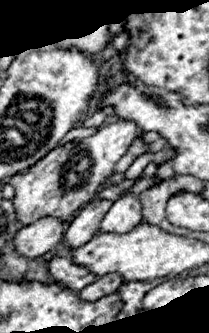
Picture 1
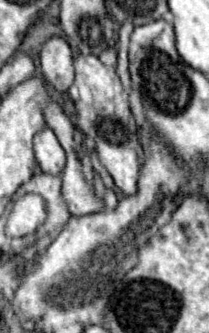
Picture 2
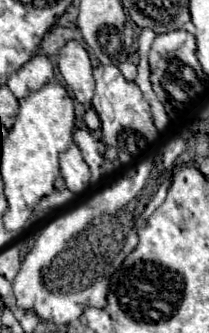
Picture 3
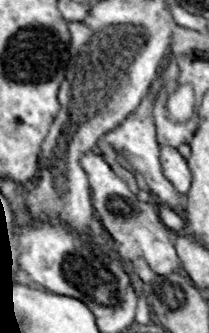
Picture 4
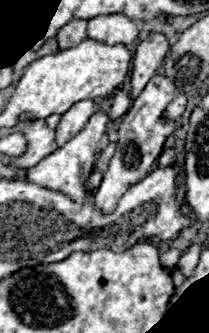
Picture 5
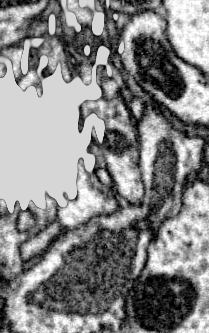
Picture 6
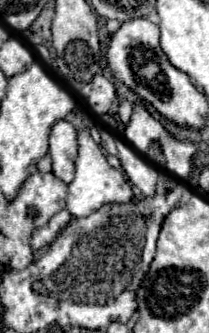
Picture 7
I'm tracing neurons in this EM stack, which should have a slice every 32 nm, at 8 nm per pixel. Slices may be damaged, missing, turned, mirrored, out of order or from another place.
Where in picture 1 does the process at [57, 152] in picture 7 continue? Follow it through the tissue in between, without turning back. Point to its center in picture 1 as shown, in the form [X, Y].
[123, 215]

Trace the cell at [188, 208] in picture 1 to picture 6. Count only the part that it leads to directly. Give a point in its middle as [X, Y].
[26, 219]

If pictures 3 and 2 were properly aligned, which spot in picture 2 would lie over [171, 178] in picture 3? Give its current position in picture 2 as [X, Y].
[177, 203]

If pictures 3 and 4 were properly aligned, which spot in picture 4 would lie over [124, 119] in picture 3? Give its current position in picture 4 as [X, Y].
[137, 228]

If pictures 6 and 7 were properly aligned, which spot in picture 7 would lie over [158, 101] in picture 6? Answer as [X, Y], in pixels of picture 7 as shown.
[150, 110]

